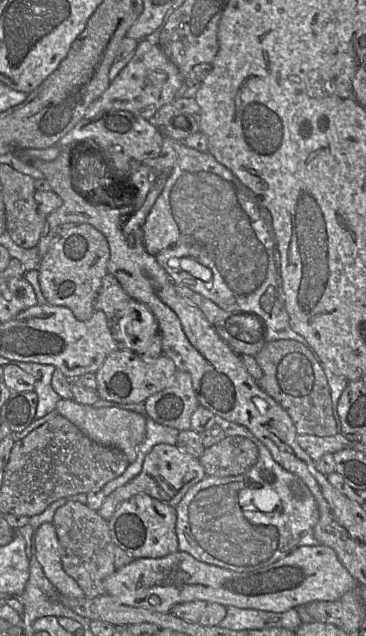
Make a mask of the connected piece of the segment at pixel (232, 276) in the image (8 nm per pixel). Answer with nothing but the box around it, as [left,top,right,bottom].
[143,142,349,418]

